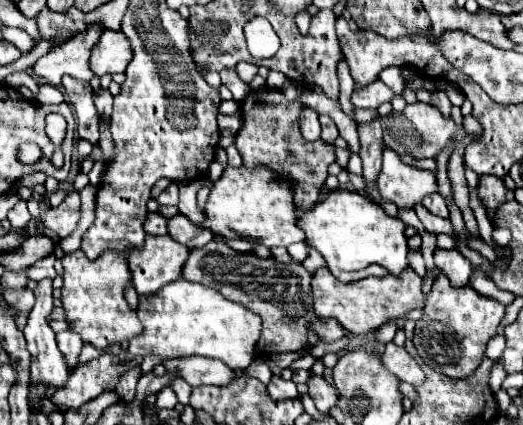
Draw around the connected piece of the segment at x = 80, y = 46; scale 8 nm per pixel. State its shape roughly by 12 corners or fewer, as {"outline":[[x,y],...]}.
{"outline":[[105,26],[85,32],[31,66],[41,84],[59,86],[65,74],[89,82],[89,54]]}

